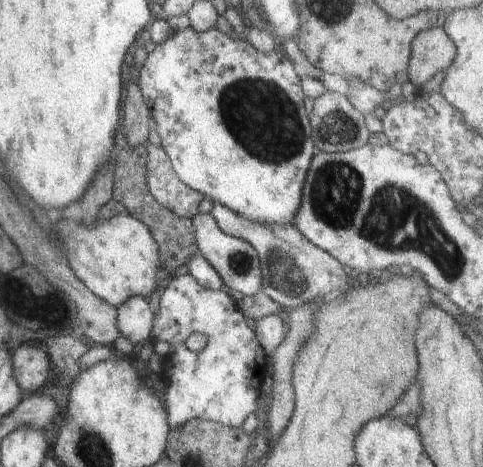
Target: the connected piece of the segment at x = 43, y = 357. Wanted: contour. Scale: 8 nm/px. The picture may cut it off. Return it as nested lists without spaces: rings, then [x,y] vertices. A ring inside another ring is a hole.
[[[26,342],[12,353],[12,374],[24,395],[44,388],[50,371],[49,354],[40,347],[28,346]]]

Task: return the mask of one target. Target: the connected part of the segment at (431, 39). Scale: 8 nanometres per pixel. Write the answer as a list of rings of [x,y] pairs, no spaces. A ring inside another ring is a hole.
[[[442,26],[420,31],[412,41],[408,78],[417,90],[436,74],[447,70],[456,56],[455,44]]]

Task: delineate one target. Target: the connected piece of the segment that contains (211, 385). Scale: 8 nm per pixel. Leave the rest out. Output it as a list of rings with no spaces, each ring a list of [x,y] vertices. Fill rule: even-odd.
[[[190,275],[174,276],[158,298],[158,314],[154,316],[153,342],[168,342],[172,351],[164,358],[162,382],[166,390],[166,416],[171,430],[182,428],[192,418],[208,419],[227,427],[241,428],[244,419],[258,410],[261,386],[267,376],[268,356],[259,343],[255,331],[246,324],[245,315],[236,301],[220,290],[200,286]],[[192,332],[207,336],[206,346],[199,352],[192,352],[184,345],[185,338]]]

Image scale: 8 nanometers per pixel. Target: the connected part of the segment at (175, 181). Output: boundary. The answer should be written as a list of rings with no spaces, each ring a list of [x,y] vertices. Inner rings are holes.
[[[146,143],[147,186],[151,196],[160,206],[168,208],[176,216],[192,217],[204,200],[202,193],[186,186],[174,172],[172,162],[160,144]]]

